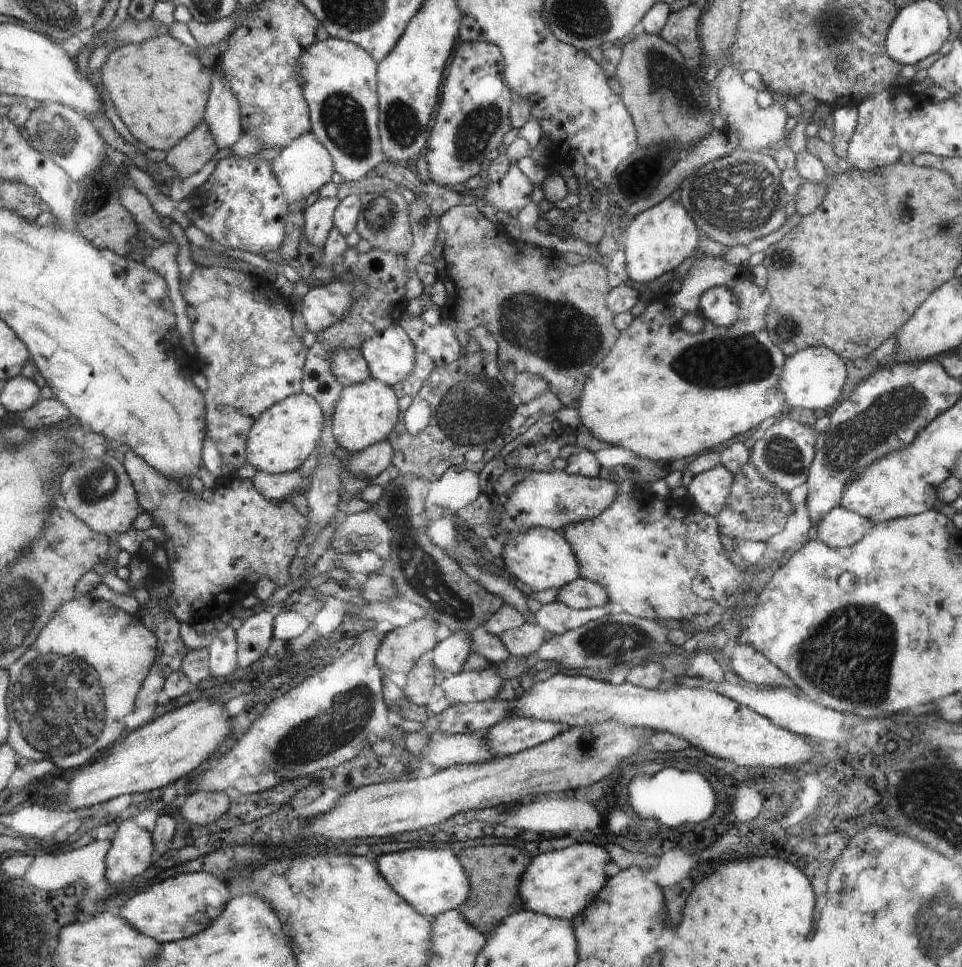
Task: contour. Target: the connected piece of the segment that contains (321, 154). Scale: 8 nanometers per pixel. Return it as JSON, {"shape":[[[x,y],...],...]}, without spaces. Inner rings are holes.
{"shape":[[[312,133],[298,137],[292,145],[284,147],[279,157],[272,161],[274,174],[277,175],[290,205],[305,202],[310,194],[316,194],[324,184],[332,180],[332,174],[335,172],[330,153],[315,139]]]}

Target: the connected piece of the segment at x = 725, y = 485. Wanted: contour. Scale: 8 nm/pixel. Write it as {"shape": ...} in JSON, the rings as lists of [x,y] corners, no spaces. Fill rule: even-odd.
{"shape":[[[718,464],[694,475],[687,488],[700,510],[715,517],[726,506],[734,480],[734,474]]]}

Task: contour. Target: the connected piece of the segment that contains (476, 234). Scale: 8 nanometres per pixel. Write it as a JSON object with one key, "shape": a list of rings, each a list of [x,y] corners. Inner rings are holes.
{"shape":[[[476,203],[471,205],[458,205],[452,207],[448,212],[445,212],[439,219],[439,231],[437,234],[438,242],[436,255],[438,260],[435,262],[437,269],[437,278],[443,281],[446,292],[447,300],[446,304],[441,308],[442,318],[444,322],[454,331],[459,344],[464,348],[469,340],[469,332],[477,326],[484,325],[488,327],[488,330],[493,334],[494,338],[499,344],[497,350],[497,359],[500,362],[500,368],[504,371],[506,368],[515,368],[516,373],[529,372],[540,376],[546,380],[551,390],[557,394],[560,400],[564,403],[564,406],[569,402],[577,402],[581,398],[582,392],[584,392],[585,382],[589,378],[589,374],[594,368],[602,361],[605,360],[605,356],[613,348],[617,342],[617,338],[620,336],[620,331],[617,329],[616,323],[613,321],[615,315],[609,309],[606,304],[605,298],[609,293],[611,287],[607,281],[607,270],[594,261],[593,257],[581,258],[574,264],[566,260],[565,256],[561,253],[554,252],[549,249],[543,249],[536,245],[526,244],[522,240],[510,241],[508,238],[508,232],[506,232],[506,226],[502,223],[492,223],[484,216]]]}

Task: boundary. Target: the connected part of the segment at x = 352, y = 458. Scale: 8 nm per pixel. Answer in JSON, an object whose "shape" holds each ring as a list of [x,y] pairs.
{"shape":[[[380,441],[360,452],[349,454],[347,469],[352,474],[363,474],[361,477],[371,482],[392,464],[392,459],[390,442]]]}

